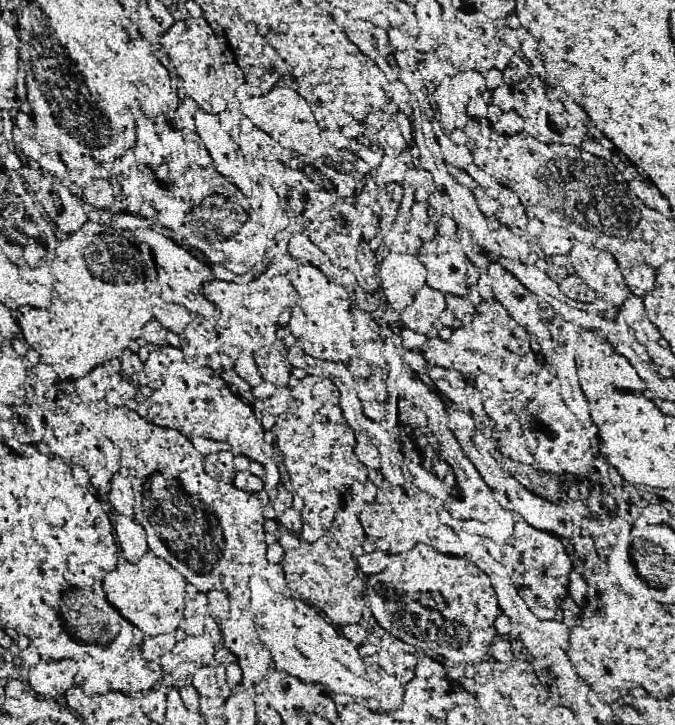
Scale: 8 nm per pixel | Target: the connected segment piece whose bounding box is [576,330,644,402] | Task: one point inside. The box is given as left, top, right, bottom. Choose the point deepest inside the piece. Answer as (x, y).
(600, 369)

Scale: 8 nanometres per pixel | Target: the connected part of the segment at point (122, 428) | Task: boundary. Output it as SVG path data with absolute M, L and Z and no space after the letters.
M126 408L110 410L104 418L104 436L112 440L120 448L120 474L128 478L132 492L136 496L134 504L134 520L142 524L148 536L150 552L168 562L176 574L180 574L186 584L194 586L200 592L220 590L230 600L230 614L222 622L222 636L226 648L238 656L240 668L244 672L244 686L250 686L272 666L272 656L268 648L258 640L254 628L254 616L248 610L248 580L254 574L260 574L272 584L286 584L284 570L280 564L268 562L266 552L268 544L264 542L264 516L262 506L266 504L266 492L244 492L234 488L232 484L222 484L212 480L204 472L204 456L192 446L190 438L176 430L166 430L150 424L146 418L138 416L138 412L130 412Z

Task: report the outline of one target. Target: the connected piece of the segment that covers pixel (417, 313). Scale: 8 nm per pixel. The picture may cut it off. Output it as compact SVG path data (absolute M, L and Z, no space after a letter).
M424 286L414 296L412 306L402 312L400 324L412 332L424 334L436 322L436 318L440 316L442 310L444 310L444 296L428 286Z

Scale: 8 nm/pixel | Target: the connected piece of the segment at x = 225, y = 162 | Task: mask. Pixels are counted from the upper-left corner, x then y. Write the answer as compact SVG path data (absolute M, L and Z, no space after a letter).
M226 108L220 114L208 114L208 112L198 112L196 114L196 132L200 136L200 142L210 150L214 168L232 178L236 186L240 186L242 192L248 196L252 194L252 180L248 176L248 166L246 166L246 154L242 150L242 140L240 140L240 128L242 128L242 114L236 112L234 108Z

